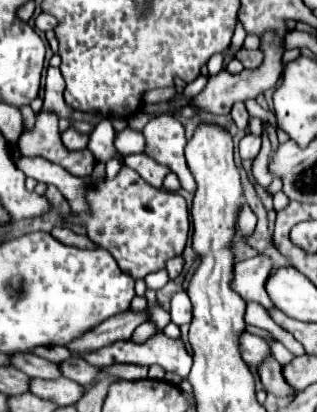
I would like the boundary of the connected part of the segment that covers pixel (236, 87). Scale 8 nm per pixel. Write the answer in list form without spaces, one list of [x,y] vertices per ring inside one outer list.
[[[267,33],[263,43],[261,43],[261,51],[265,53],[265,59],[263,59],[263,65],[255,71],[249,71],[249,69],[243,69],[239,75],[231,75],[227,71],[221,71],[217,75],[211,75],[205,89],[193,97],[193,107],[201,109],[201,111],[207,111],[207,113],[213,113],[213,115],[229,115],[231,111],[231,105],[235,101],[247,101],[247,99],[255,99],[257,95],[265,93],[267,89],[273,89],[277,79],[281,77],[281,55],[283,55],[283,49],[281,49],[283,41],[277,39],[275,35]]]

